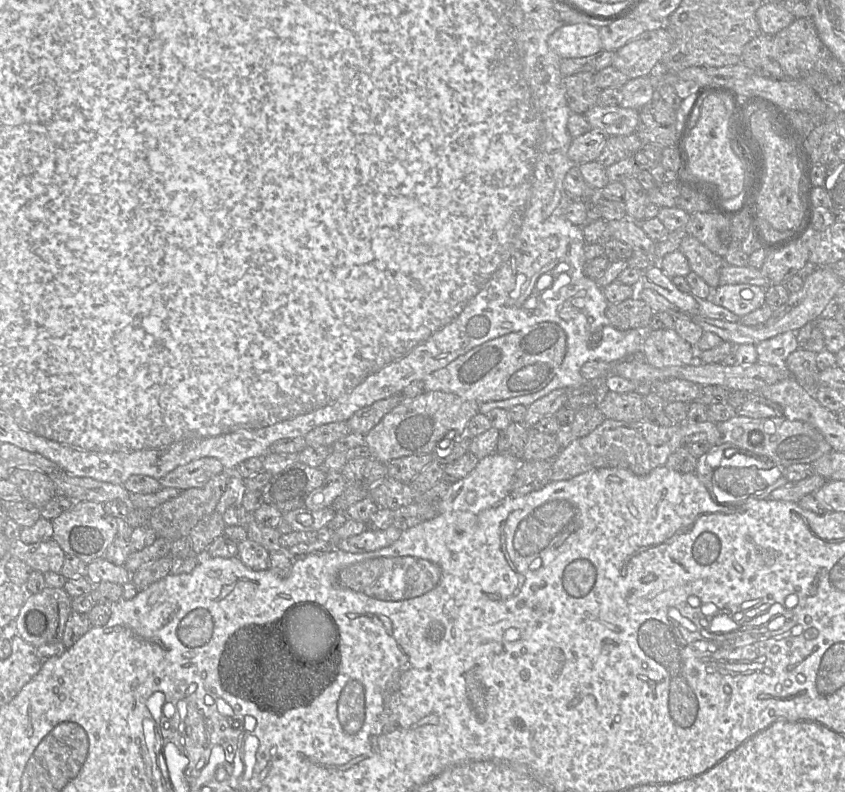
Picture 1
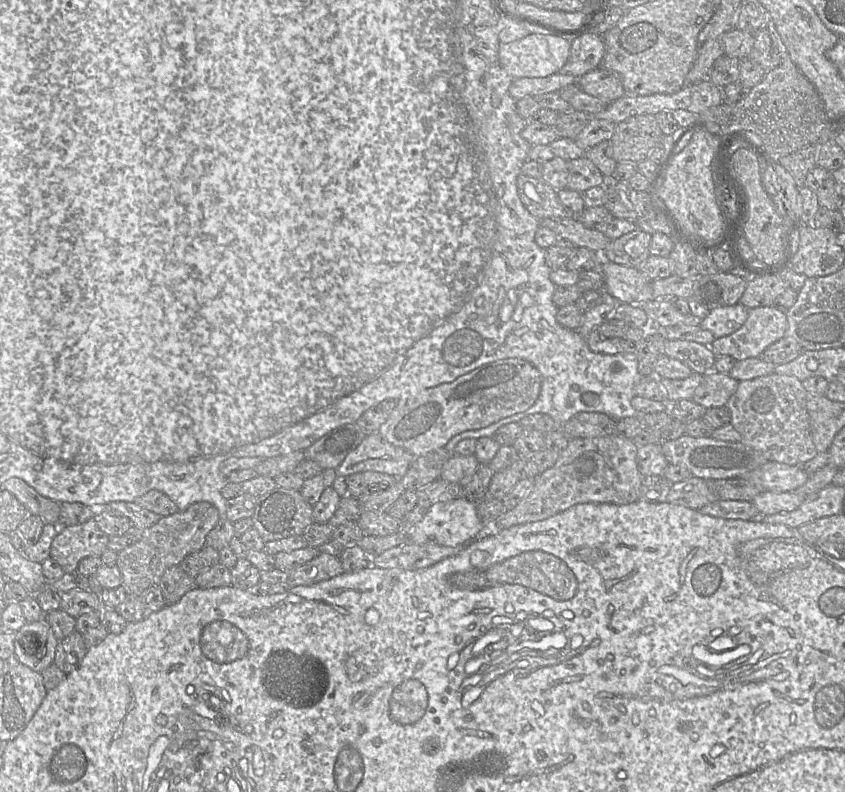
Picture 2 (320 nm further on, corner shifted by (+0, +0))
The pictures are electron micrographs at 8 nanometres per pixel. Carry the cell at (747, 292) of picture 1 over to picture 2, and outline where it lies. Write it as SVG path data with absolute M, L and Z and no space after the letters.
M740 302L733 306L715 308L701 321L700 326L718 339L737 331L747 320L748 312L749 309Z

